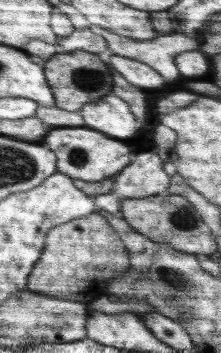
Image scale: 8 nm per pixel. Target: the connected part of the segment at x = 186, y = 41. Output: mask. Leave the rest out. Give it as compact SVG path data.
M89 26L89 28L91 28L91 32L103 36L115 54L125 56L125 58L135 58L135 60L149 64L167 82L173 82L179 78L179 72L175 66L175 56L181 52L199 48L197 40L191 40L183 34L167 34L167 36L157 36L153 40L133 40L133 38L119 36L111 30L105 30L101 26Z

